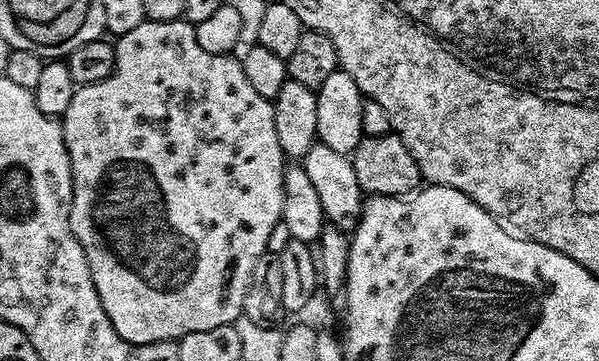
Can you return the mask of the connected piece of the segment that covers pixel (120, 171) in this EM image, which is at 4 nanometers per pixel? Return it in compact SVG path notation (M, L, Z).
M183 18L170 21L150 19L140 23L130 29L130 33L115 40L114 50L116 61L112 65L110 77L97 83L77 86L70 101L70 109L66 109L62 116L64 140L72 166L70 225L74 237L86 253L102 309L106 309L110 325L118 329L118 337L130 345L167 339L178 341L186 333L198 333L198 329L214 329L218 325L235 323L244 310L250 273L254 273L258 257L267 252L274 225L282 222L286 156L282 145L278 145L278 132L274 129L273 100L261 97L250 86L250 80L235 54L206 53L206 49L198 45L195 26L184 22Z

